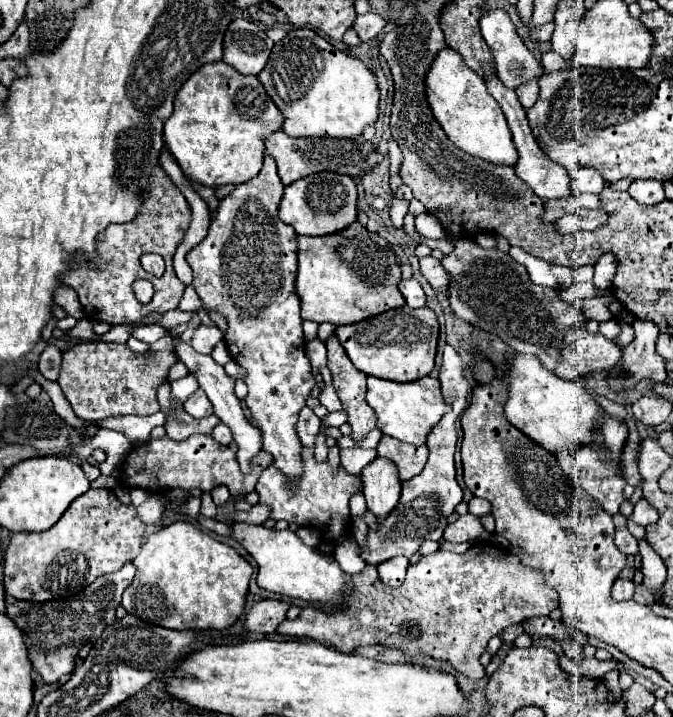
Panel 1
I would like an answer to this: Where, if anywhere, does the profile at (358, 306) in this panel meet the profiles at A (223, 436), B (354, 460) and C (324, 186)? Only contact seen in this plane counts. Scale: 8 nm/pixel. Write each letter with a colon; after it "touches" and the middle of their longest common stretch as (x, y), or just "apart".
A: apart
B: apart
C: touches (326, 234)

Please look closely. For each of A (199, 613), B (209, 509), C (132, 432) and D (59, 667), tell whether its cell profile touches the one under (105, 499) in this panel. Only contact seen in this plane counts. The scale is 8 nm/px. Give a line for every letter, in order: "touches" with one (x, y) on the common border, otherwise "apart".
A: touches (139, 549)
B: apart
C: apart
D: touches (78, 592)

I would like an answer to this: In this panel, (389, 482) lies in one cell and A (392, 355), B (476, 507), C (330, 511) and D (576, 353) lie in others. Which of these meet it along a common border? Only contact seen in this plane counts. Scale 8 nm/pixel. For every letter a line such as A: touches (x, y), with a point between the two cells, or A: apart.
A: apart
B: apart
C: touches (362, 482)
D: apart

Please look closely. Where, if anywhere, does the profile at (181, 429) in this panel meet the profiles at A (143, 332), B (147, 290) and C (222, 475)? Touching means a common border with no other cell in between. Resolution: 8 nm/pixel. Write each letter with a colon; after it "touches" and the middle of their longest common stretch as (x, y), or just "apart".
A: apart
B: apart
C: touches (187, 437)

